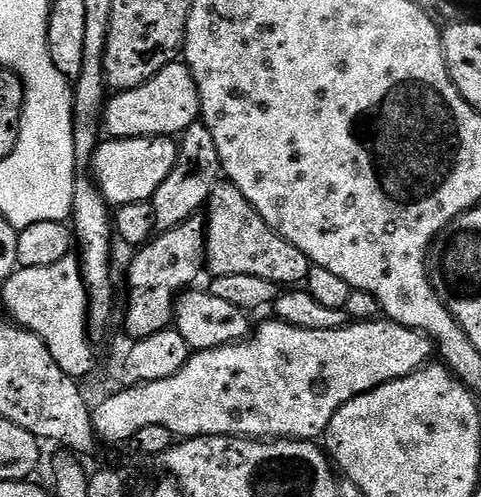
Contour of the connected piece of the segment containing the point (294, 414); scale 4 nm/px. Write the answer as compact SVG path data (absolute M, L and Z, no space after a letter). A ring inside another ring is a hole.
M269 319L270 321L266 321L262 326L255 328L253 332L251 332L249 338L245 341L235 341L233 345L225 345L224 347L220 347L219 349L199 349L195 352L189 359L186 361L186 365L184 367L180 367L180 371L176 371L176 375L172 375L168 379L160 379L159 381L153 381L152 383L148 383L147 385L132 385L129 387L119 388L119 393L114 393L111 397L106 397L103 399L99 405L95 404L92 409L92 416L94 418L94 432L98 434L99 442L105 443L106 441L110 445L122 445L125 443L133 442L133 439L138 432L142 430L143 427L168 427L168 431L172 431L174 433L175 438L178 439L189 439L191 437L248 437L251 439L318 439L325 434L326 428L328 427L328 423L332 419L332 415L336 415L336 411L340 411L340 407L344 407L344 403L348 403L352 399L356 399L360 395L364 395L368 391L372 391L376 387L380 387L384 383L388 383L389 381L395 381L396 379L400 379L401 377L406 377L410 373L414 373L417 369L421 369L423 365L427 364L431 360L432 357L432 342L430 338L425 337L423 333L417 333L415 329L409 329L408 327L404 327L403 325L397 325L394 321L389 319L379 319L377 321L363 321L361 323L351 323L343 327L342 329L329 329L328 331L308 331L304 327L292 327L288 323L284 323L283 321L277 319Z

